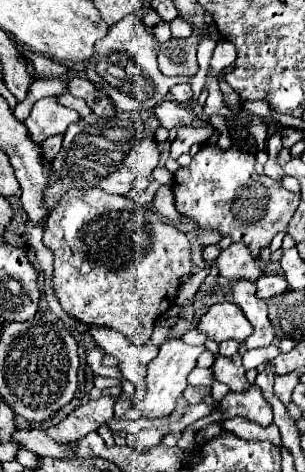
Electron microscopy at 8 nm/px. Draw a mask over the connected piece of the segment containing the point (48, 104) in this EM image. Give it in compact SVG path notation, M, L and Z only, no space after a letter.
M50 96L50 98L40 98L32 106L32 112L24 122L28 122L32 138L36 138L36 142L42 142L52 134L64 134L64 130L78 120L80 116L74 110L64 108L62 104L58 104L56 96Z

